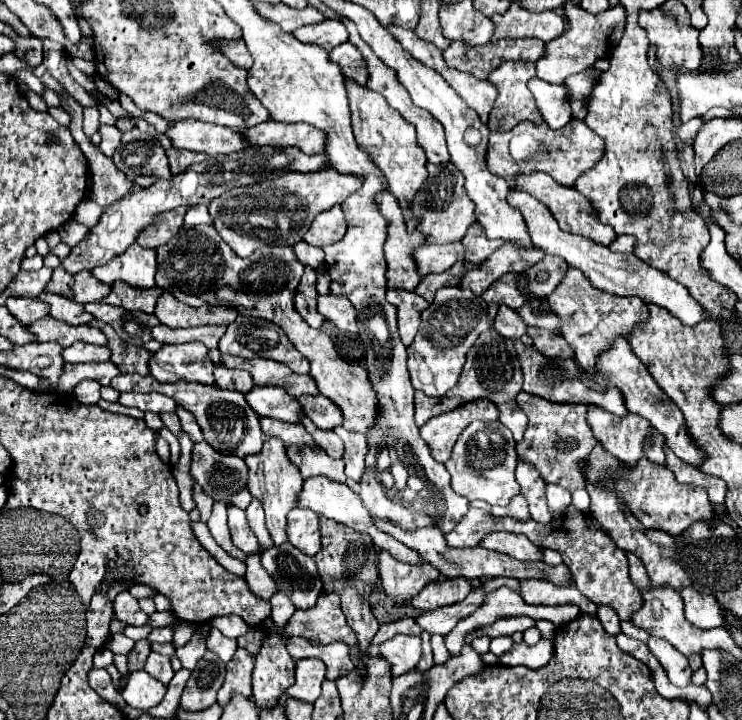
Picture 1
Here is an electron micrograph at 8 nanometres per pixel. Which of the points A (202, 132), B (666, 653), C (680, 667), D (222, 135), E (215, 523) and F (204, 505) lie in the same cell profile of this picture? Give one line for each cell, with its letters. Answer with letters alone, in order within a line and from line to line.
A D
B C
E
F

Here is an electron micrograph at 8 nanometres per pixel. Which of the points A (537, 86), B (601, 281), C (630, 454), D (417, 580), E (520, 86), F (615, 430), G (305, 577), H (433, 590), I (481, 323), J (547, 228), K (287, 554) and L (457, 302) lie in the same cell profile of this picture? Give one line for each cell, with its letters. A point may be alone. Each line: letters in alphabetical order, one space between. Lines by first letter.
A
B J
C F
D
E
G K
H
I L

